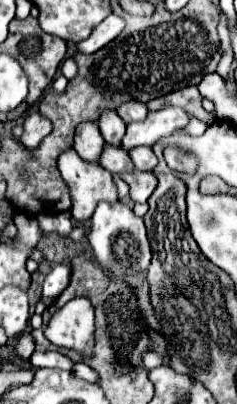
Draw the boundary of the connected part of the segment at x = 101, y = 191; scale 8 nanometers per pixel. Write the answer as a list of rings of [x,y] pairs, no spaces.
[[[71,148],[59,156],[59,172],[71,194],[71,216],[77,222],[91,218],[99,202],[117,202],[113,176],[95,162],[85,162]]]

